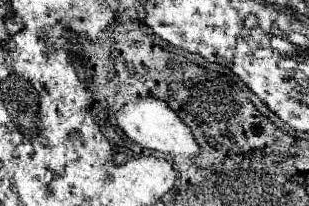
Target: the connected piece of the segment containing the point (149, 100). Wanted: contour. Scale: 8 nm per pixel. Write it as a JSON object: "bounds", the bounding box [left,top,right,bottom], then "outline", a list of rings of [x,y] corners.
{"bounds":[116,97,198,157],"outline":[[[142,97],[134,103],[126,103],[122,109],[116,111],[116,121],[118,121],[118,127],[132,141],[140,143],[146,149],[168,153],[168,155],[182,155],[182,157],[198,155],[198,143],[192,131],[178,119],[176,113],[172,113],[168,103],[158,97]]]}

